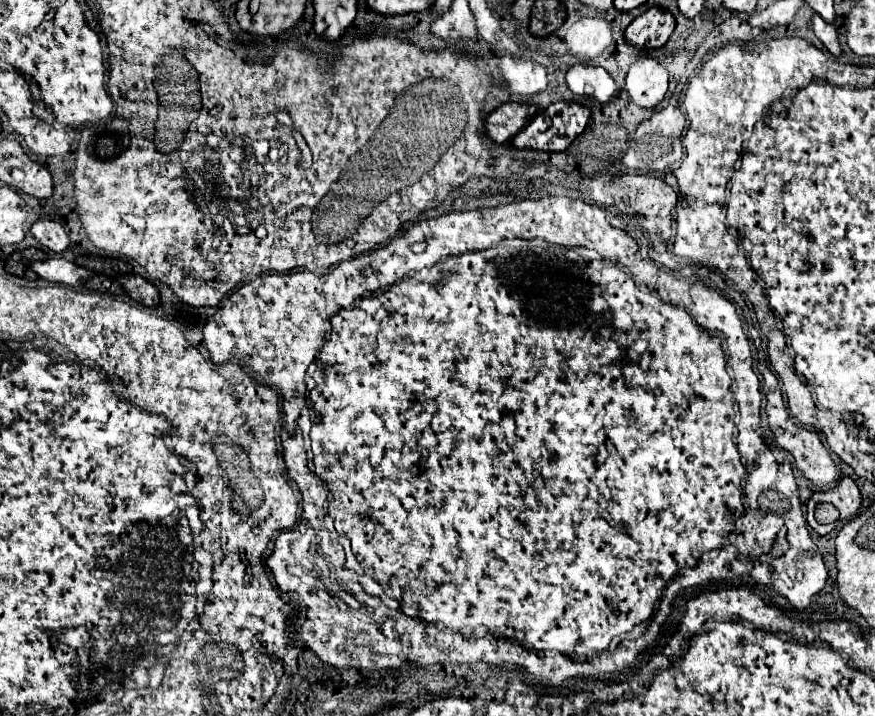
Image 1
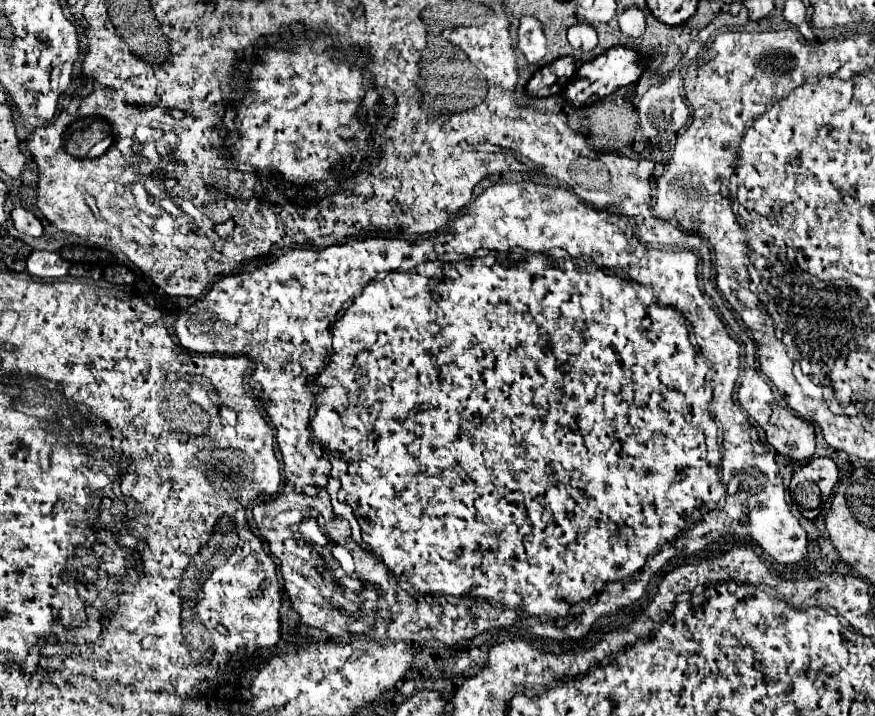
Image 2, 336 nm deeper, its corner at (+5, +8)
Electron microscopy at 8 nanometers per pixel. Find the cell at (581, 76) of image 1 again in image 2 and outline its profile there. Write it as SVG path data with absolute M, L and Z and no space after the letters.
M588 23L572 25L568 29L568 41L578 51L592 51L596 47L596 43L598 43L598 39L596 39L596 27L588 25Z

